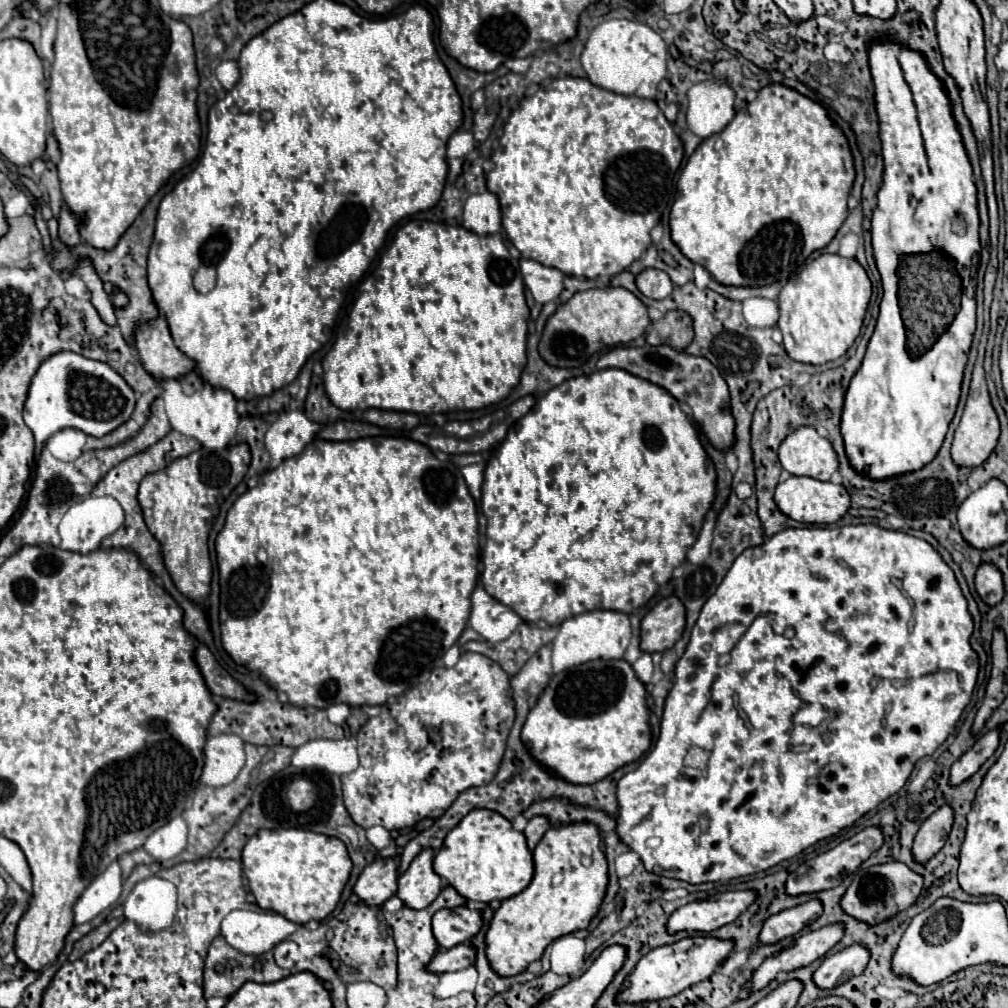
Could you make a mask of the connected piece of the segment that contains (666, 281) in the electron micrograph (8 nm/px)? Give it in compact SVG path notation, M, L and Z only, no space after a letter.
M642 270L636 276L636 286L644 296L654 300L662 300L674 290L672 280L662 270Z

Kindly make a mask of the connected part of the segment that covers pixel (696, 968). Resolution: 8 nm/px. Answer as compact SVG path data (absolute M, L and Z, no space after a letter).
M688 936L674 944L660 946L650 950L640 958L636 968L626 976L626 984L616 994L616 1004L638 1004L638 1002L652 1002L662 1000L668 996L674 996L682 992L684 988L698 984L706 980L716 968L724 962L724 958L732 950L730 940L718 940L718 938L704 938L704 936Z

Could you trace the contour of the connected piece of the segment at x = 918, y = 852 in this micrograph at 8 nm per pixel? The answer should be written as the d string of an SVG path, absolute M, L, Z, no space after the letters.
M950 806L938 808L930 818L926 818L914 838L912 854L918 864L926 864L938 850L944 846L946 836L952 828L952 812Z

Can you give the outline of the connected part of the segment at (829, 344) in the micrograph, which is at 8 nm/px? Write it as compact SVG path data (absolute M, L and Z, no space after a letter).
M820 254L800 274L792 276L778 296L778 328L784 336L786 354L804 364L826 364L840 358L854 344L872 296L866 270L854 258Z

